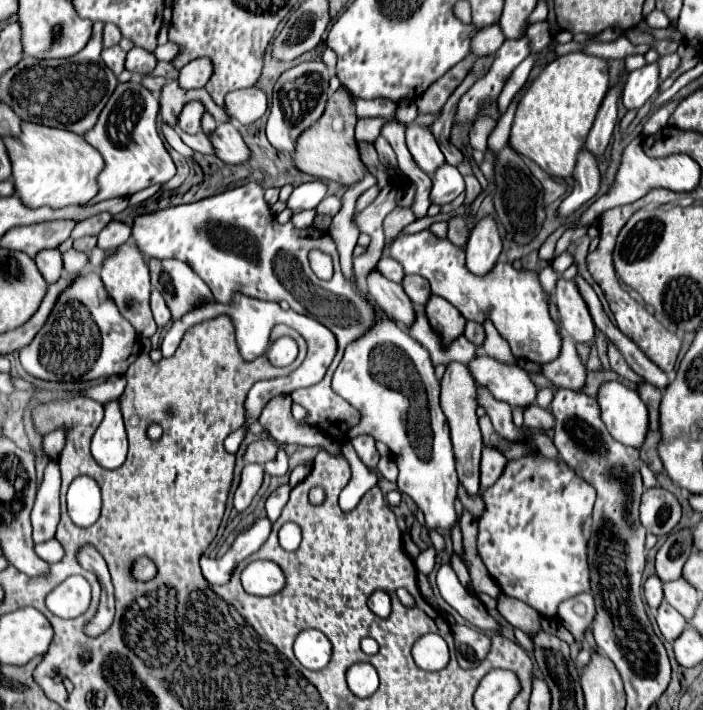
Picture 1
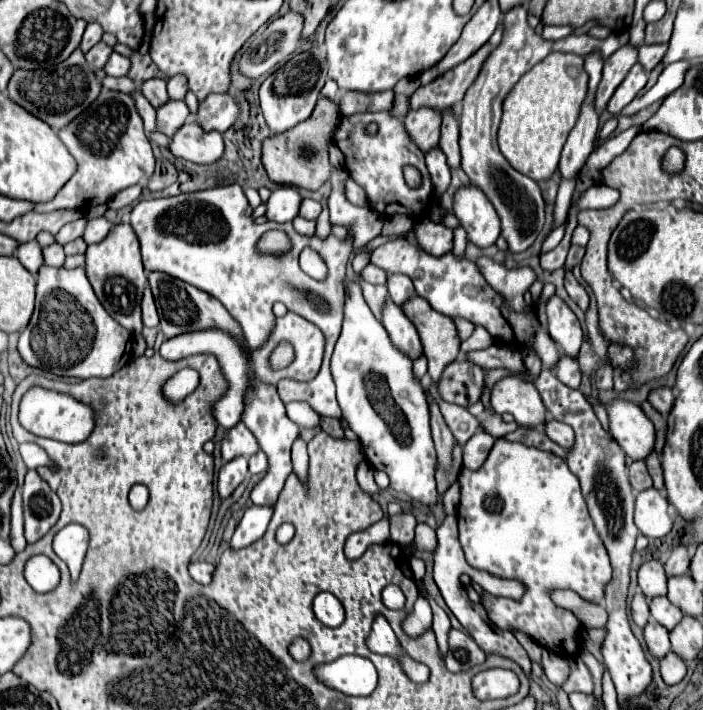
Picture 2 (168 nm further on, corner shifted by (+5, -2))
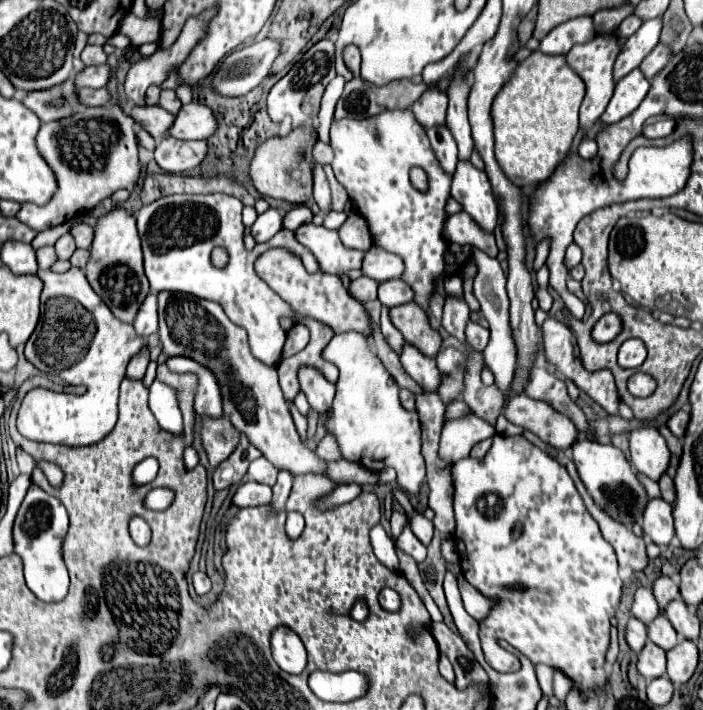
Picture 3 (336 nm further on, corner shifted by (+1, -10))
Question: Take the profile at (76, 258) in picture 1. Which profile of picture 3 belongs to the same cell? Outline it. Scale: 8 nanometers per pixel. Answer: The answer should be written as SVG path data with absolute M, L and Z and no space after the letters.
M45 246L45 248L39 248L37 250L37 262L39 262L39 268L51 268L55 262L57 262L57 252L53 246Z

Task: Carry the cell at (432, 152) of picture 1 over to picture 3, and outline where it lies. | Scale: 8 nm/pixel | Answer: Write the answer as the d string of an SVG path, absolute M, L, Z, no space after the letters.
M427 92L427 96L423 96L423 100L417 100L411 106L411 110L423 128L443 126L445 110L447 110L447 96L443 96L443 92Z

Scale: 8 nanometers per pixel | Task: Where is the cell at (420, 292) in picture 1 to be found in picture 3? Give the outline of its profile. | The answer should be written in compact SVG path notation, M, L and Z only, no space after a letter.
M393 278L393 280L387 280L387 282L379 284L379 300L387 308L407 304L407 302L413 300L413 296L415 296L415 292L401 278Z

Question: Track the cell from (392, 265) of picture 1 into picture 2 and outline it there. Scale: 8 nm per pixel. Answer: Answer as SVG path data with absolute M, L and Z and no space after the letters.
M367 264L363 270L361 270L361 278L367 280L369 284L385 284L387 282L387 272L383 272L381 268L373 266L373 264Z

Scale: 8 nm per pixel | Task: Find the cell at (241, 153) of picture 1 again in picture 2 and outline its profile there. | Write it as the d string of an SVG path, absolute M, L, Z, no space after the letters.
M185 122L169 142L169 152L175 158L183 158L193 164L213 164L221 158L225 146L219 132L203 132L199 124Z

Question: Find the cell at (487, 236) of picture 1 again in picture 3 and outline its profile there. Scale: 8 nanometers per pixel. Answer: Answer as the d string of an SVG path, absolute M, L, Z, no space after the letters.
M459 162L451 184L451 196L461 204L461 210L477 222L481 230L495 234L497 208L491 196L491 184L483 170L477 170L471 162Z

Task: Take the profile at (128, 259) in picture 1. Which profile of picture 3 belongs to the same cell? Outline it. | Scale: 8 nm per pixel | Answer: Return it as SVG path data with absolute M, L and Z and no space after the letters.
M113 208L109 214L99 218L99 224L95 226L95 240L91 244L91 258L85 266L85 276L115 318L127 324L135 322L139 306L149 292L149 282L143 272L141 240L135 228L135 218L123 208Z

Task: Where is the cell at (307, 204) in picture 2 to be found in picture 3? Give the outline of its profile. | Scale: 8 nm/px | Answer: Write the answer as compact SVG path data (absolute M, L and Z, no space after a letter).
M295 206L293 210L287 212L287 220L285 220L285 228L287 230L297 230L303 224L309 224L313 220L313 212L307 206Z

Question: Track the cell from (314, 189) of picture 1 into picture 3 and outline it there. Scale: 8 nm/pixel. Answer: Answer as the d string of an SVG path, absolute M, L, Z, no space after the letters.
M269 208L267 212L259 214L257 222L251 226L251 234L257 242L267 242L271 236L275 236L275 232L279 232L283 228L283 218L285 212L277 210L277 208Z

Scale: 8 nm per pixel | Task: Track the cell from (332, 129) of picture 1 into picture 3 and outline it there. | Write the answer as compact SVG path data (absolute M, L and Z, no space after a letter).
M313 124L301 126L291 130L287 136L269 138L263 142L251 160L251 180L257 188L257 192L265 198L277 198L287 200L293 204L305 204L309 198L313 198L313 146L317 142L317 128Z

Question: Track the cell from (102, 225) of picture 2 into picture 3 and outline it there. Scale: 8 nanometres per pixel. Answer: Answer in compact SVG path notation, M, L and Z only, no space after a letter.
M79 224L75 230L71 230L71 234L75 236L75 244L77 248L89 248L95 236L95 230L89 224Z

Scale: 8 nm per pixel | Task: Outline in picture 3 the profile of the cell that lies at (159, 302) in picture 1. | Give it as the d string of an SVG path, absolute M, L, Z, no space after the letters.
M155 292L147 294L145 302L139 308L139 314L135 318L135 326L133 328L143 338L147 338L147 336L157 332L159 324L157 324L157 294Z

